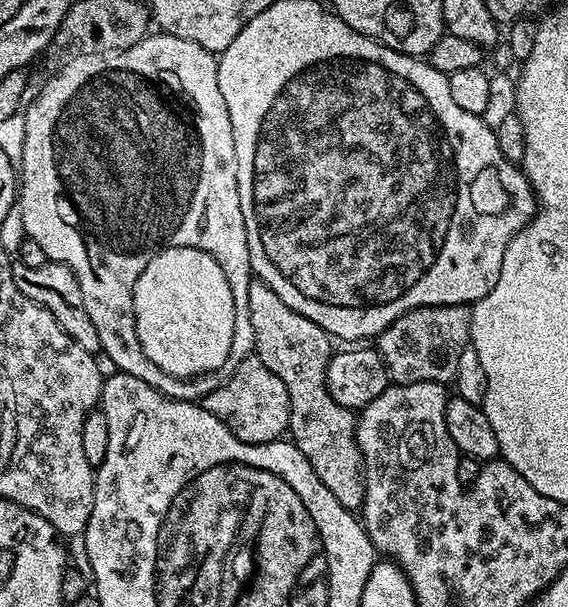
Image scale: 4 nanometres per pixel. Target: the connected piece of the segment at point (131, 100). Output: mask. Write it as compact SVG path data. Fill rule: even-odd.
M152 32L142 40L138 40L138 44L125 50L115 50L105 54L82 54L67 59L63 63L65 66L41 88L40 95L33 102L31 99L23 111L26 138L18 172L18 207L27 237L33 238L41 246L49 262L60 262L66 268L70 268L70 272L74 272L78 280L78 288L82 288L86 313L89 314L90 321L98 331L103 357L108 357L116 365L113 367L119 373L138 376L138 380L146 380L150 388L162 392L167 398L196 400L201 397L202 390L195 386L195 381L164 374L162 368L147 358L142 344L139 343L135 328L135 285L143 269L160 250L170 249L172 246L189 246L209 253L221 265L234 298L233 343L230 344L229 352L231 365L235 367L242 364L242 360L253 357L256 348L248 307L248 289L254 280L250 264L250 248L246 240L246 224L242 220L242 204L238 200L238 160L234 156L234 132L230 128L230 112L226 112L226 100L222 100L222 88L218 88L217 61L217 55L213 51L202 48L194 40L182 40L182 36Z

